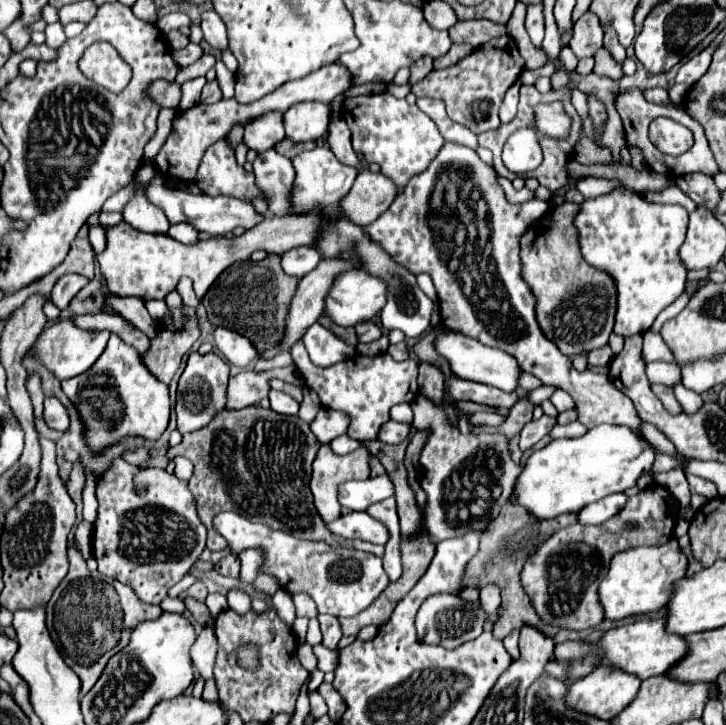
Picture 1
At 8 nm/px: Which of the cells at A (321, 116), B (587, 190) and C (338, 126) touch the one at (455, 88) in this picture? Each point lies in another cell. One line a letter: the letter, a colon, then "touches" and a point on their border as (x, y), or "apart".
A: apart
B: apart
C: apart

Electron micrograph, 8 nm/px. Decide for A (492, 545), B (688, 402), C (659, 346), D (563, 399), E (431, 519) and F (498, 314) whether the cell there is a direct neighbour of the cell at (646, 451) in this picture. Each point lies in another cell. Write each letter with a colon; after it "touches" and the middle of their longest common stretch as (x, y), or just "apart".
A: touches (541, 518)
B: apart
C: apart
D: apart
E: touches (514, 482)
F: touches (617, 424)

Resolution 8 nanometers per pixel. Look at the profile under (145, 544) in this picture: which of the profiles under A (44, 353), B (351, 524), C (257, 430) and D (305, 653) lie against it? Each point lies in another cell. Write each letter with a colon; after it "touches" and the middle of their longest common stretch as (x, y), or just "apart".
A: apart
B: apart
C: touches (198, 514)
D: apart

